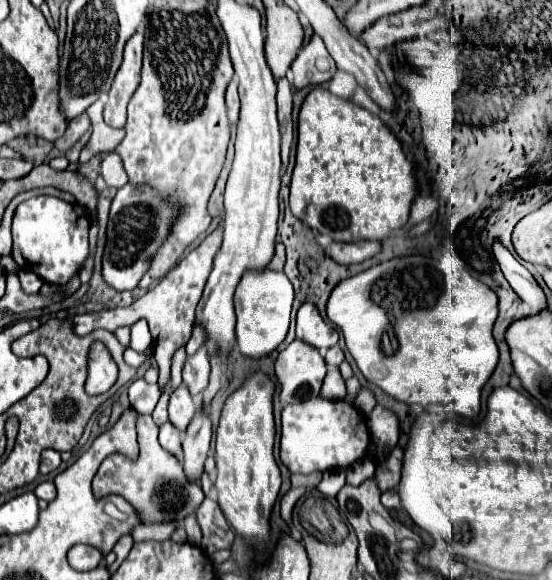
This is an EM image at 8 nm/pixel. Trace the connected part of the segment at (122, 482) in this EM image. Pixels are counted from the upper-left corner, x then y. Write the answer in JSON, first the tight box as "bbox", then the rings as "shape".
{"bbox":[92,414,204,524],"shape":[[[142,414],[138,416],[138,444],[140,444],[140,456],[136,462],[130,462],[122,454],[112,454],[102,462],[92,482],[96,496],[106,496],[106,494],[124,496],[128,502],[132,502],[132,506],[136,506],[144,522],[174,520],[182,524],[184,518],[196,512],[196,508],[202,504],[204,500],[202,488],[198,484],[188,484],[188,480],[184,480],[180,462],[168,456],[164,448],[160,448],[158,426],[152,422],[152,416],[142,416]]]}

